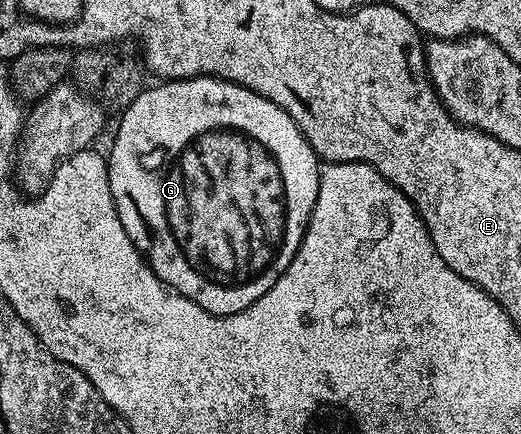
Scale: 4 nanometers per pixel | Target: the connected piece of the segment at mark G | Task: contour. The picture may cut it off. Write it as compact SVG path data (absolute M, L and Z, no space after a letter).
M191 76L189 80L156 82L153 88L151 85L138 93L119 115L120 125L117 126L116 137L112 140L112 149L107 149L106 159L110 194L118 210L122 230L130 234L130 242L134 242L134 246L147 260L159 280L178 290L178 294L190 298L190 302L202 306L202 310L215 316L238 314L246 310L246 306L262 298L262 294L266 294L266 290L274 286L286 266L290 266L304 237L308 218L318 196L322 164L302 130L298 130L290 114L286 114L286 110L282 110L274 102L262 98L257 92L251 92L249 88L243 88L241 84L221 80L219 76Z

